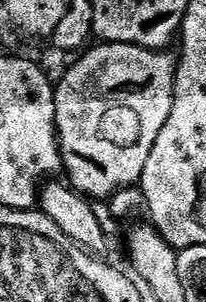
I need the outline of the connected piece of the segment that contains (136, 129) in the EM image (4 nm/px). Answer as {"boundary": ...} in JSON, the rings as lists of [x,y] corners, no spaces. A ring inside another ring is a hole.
{"boundary":[[[102,42],[97,46],[99,48],[94,48],[91,52],[88,52],[89,50],[83,51],[78,57],[83,56],[63,74],[62,81],[57,81],[54,93],[54,130],[58,139],[58,152],[62,155],[62,168],[64,173],[66,172],[67,178],[65,177],[65,179],[68,181],[69,187],[86,198],[93,198],[92,196],[109,198],[119,189],[129,189],[131,186],[137,185],[142,179],[142,171],[148,162],[148,154],[152,150],[164,122],[168,120],[168,114],[172,108],[176,60],[173,55],[169,56],[169,51],[142,48],[138,44],[108,44]]]}

